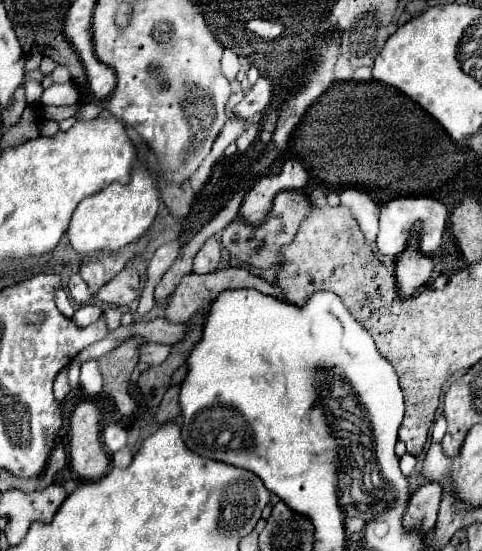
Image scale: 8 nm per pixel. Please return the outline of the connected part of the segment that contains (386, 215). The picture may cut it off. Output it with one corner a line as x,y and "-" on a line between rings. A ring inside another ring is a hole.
398,197
382,205
380,211
380,233
376,239
376,247
382,255
400,255
410,239
414,221
422,221
422,233
420,233
420,251
426,255
436,255
442,249
442,229
446,229
446,219
448,219
448,209
436,199
430,197

